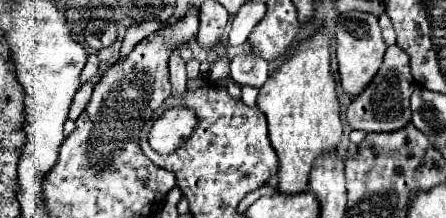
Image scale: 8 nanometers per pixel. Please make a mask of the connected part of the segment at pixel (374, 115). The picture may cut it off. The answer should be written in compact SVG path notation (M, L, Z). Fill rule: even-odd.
M391 45L385 53L383 65L369 83L369 87L353 99L353 103L347 109L347 123L353 129L363 129L367 133L391 133L399 131L411 121L411 107L409 97L413 93L413 77L409 73L409 59L403 49L397 49L397 45Z

